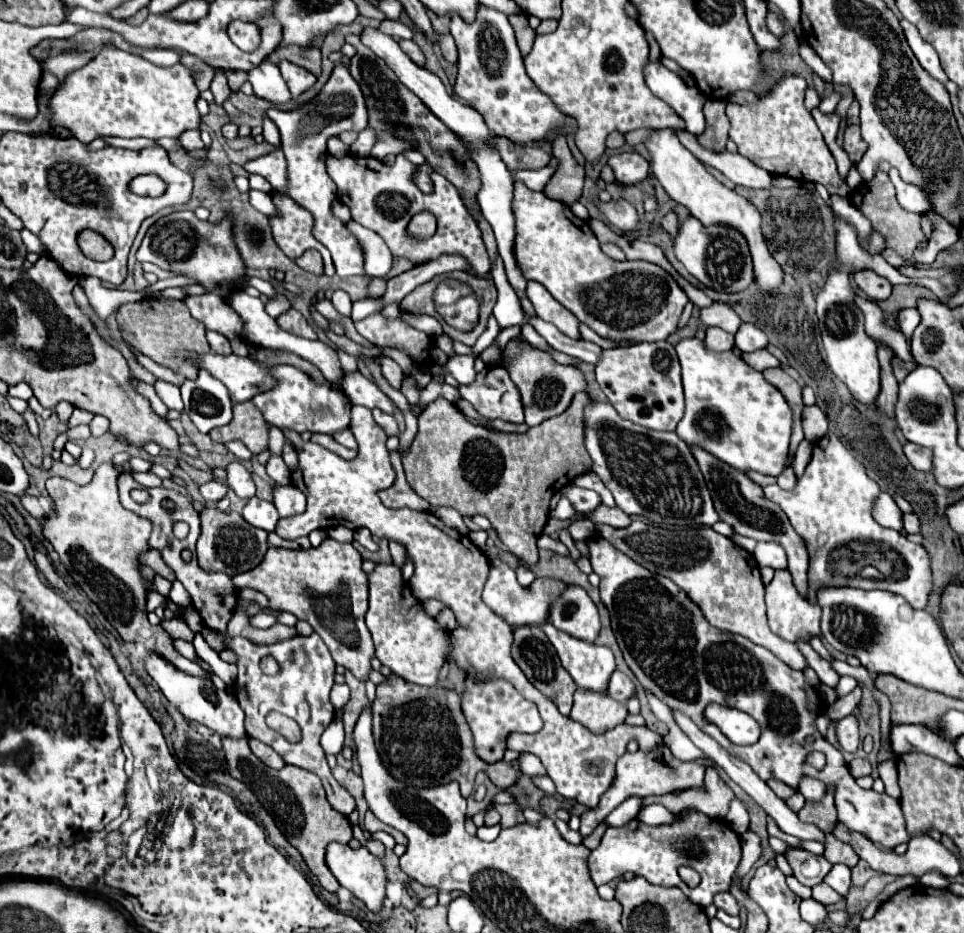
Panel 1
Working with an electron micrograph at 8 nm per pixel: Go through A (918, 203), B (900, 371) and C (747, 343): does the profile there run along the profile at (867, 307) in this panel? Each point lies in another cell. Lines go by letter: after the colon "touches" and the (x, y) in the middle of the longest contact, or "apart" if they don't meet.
A: apart
B: touches (903, 359)
C: apart

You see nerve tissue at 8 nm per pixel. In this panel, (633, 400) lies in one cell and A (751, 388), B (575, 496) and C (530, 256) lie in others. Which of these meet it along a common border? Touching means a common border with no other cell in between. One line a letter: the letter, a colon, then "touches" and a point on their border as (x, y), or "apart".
A: touches (682, 386)
B: apart
C: touches (650, 341)

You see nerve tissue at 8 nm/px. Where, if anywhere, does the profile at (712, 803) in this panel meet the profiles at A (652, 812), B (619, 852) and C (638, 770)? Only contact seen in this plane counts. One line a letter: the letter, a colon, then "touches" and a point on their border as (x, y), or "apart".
A: touches (664, 805)
B: touches (705, 814)
C: touches (703, 782)

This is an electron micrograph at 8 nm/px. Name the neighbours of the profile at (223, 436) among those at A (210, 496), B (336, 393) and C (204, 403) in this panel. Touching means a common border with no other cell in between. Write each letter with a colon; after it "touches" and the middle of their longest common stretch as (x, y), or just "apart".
A: apart
B: touches (259, 412)
C: touches (224, 424)

